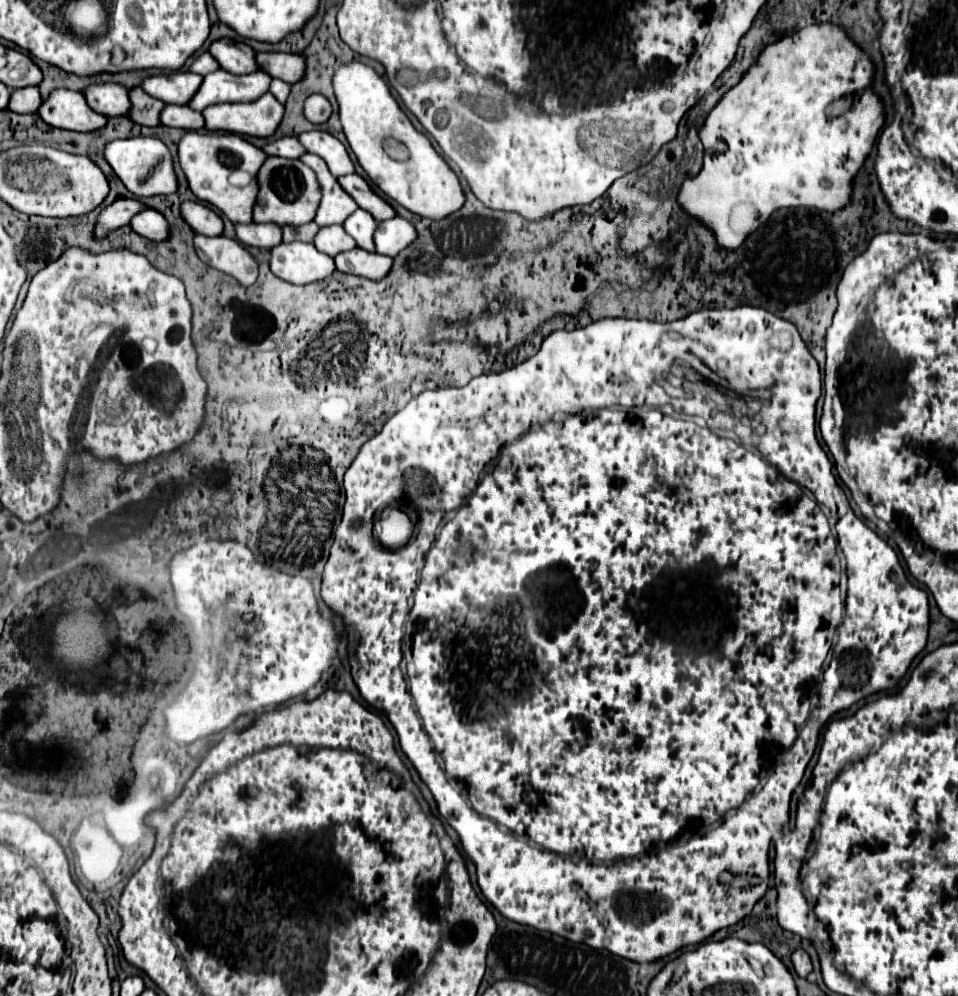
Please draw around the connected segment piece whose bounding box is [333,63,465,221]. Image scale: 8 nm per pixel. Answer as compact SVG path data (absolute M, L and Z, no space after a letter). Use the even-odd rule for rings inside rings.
M341 65L333 75L333 89L339 103L339 117L347 141L353 153L357 155L359 165L367 171L371 181L385 195L395 199L411 213L435 221L445 219L447 215L463 207L465 193L459 183L459 177L453 173L447 161L433 149L431 141L411 125L409 117L401 111L385 81L369 65ZM387 137L393 137L409 147L407 161L395 161L385 153L383 141Z

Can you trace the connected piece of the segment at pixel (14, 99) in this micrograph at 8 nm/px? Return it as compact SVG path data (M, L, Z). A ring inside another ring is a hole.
M27 87L27 89L15 89L11 95L11 105L9 109L13 113L37 113L41 107L43 99L39 95L37 87Z

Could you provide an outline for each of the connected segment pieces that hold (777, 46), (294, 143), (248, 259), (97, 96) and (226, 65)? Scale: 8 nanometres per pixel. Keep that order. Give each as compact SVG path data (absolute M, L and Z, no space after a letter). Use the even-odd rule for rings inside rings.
M811 25L807 29L799 29L791 35L785 35L783 39L779 41L773 41L767 45L767 49L763 49L759 53L759 59L755 65L751 65L743 79L731 87L721 99L719 103L711 109L711 113L705 117L705 123L703 127L699 129L699 139L705 147L705 157L703 157L703 167L701 171L695 175L695 177L689 177L683 181L681 189L679 189L679 199L677 203L683 207L683 211L687 215L691 215L693 219L697 219L703 227L707 227L713 235L715 235L715 241L721 249L739 249L745 241L743 235L737 235L731 231L729 227L729 213L731 213L731 207L735 205L741 205L741 203L747 203L747 201L753 201L753 205L757 207L759 211L759 221L765 223L777 209L783 209L783 207L813 207L813 209L819 209L819 211L825 211L825 213L835 213L839 209L843 209L849 201L851 201L851 193L853 193L853 179L855 175L859 173L859 169L863 167L865 159L869 157L873 145L875 145L875 139L877 139L877 133L879 129L883 127L885 123L885 109L883 109L883 103L879 99L879 95L871 89L871 81L873 81L873 63L871 63L871 57L867 53L861 51L859 45L853 43L853 39L845 33L845 29L841 25ZM841 99L849 99L851 105L839 113L839 115L833 115L831 113L831 105L835 105L837 101Z
M281 137L273 143L267 143L263 151L267 155L277 155L277 157L287 157L287 159L299 159L303 153L307 153L307 149L299 143L297 137Z
M195 235L195 249L203 263L223 271L239 281L239 285L249 287L257 281L259 265L251 253L235 239L227 237L203 237Z
M115 83L91 85L85 91L85 99L95 113L103 113L105 117L127 117L131 111L129 91Z
M219 39L211 45L209 53L217 59L221 69L227 69L229 73L253 73L259 69L255 61L255 51L243 43L233 39Z

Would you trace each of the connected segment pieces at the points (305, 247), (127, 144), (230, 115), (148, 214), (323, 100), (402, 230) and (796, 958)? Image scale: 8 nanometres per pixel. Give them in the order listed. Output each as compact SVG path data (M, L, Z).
M293 241L271 249L271 271L291 285L307 285L329 277L335 261L319 253L313 243Z
M129 137L113 141L105 147L105 159L123 181L123 185L137 197L171 195L177 191L177 175L173 169L173 157L167 145L157 137Z
M265 93L253 103L217 103L203 111L205 127L209 131L239 133L251 137L271 137L281 119L285 107L275 101L271 93Z
M145 209L143 213L135 215L131 221L131 229L135 233L139 233L141 237L145 237L149 241L157 241L157 243L167 241L171 237L171 225L155 209Z
M311 95L305 101L305 117L311 123L325 123L331 117L331 103L327 97L323 95Z
M393 217L391 221L381 221L375 231L377 253L395 257L401 249L407 249L411 241L417 239L415 227L403 217Z
M797 949L797 951L791 955L791 961L793 961L793 967L795 967L795 971L797 971L799 977L807 977L807 975L813 971L811 959L809 959L807 951L803 951L803 949Z

